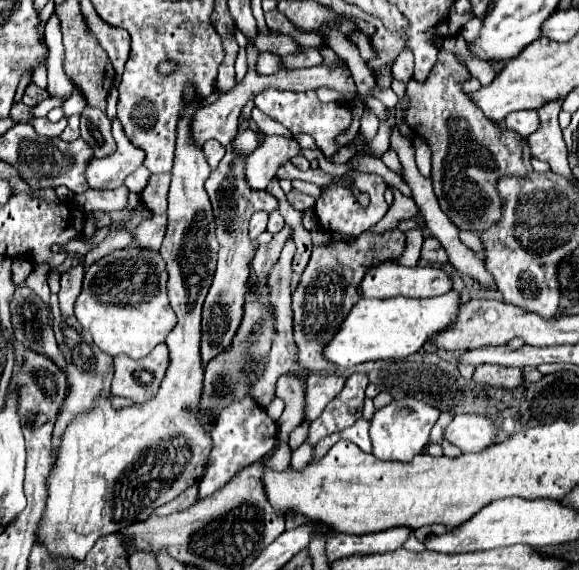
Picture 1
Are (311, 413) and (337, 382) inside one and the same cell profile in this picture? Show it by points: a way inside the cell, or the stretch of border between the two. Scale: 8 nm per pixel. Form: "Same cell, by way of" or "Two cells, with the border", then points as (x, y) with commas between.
Same cell, by way of (318, 391)

